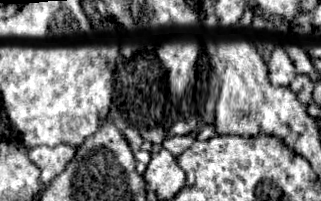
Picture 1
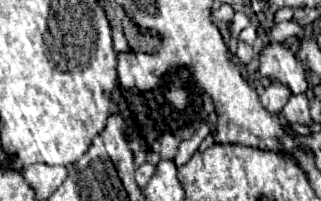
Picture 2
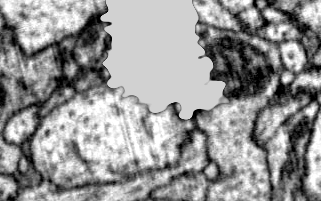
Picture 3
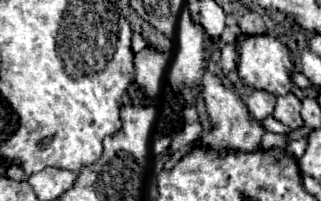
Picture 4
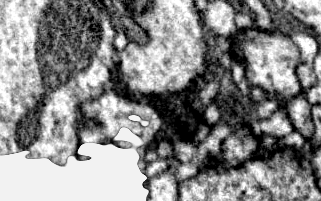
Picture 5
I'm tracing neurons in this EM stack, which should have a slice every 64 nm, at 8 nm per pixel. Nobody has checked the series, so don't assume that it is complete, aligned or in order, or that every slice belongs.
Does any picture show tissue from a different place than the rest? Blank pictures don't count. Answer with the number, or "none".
3

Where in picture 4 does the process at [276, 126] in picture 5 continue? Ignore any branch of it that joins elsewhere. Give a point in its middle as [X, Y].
[271, 125]

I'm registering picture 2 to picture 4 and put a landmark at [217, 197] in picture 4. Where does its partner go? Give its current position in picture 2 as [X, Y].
[237, 199]

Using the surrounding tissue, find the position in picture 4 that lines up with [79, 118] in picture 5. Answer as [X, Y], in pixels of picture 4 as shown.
[99, 120]

